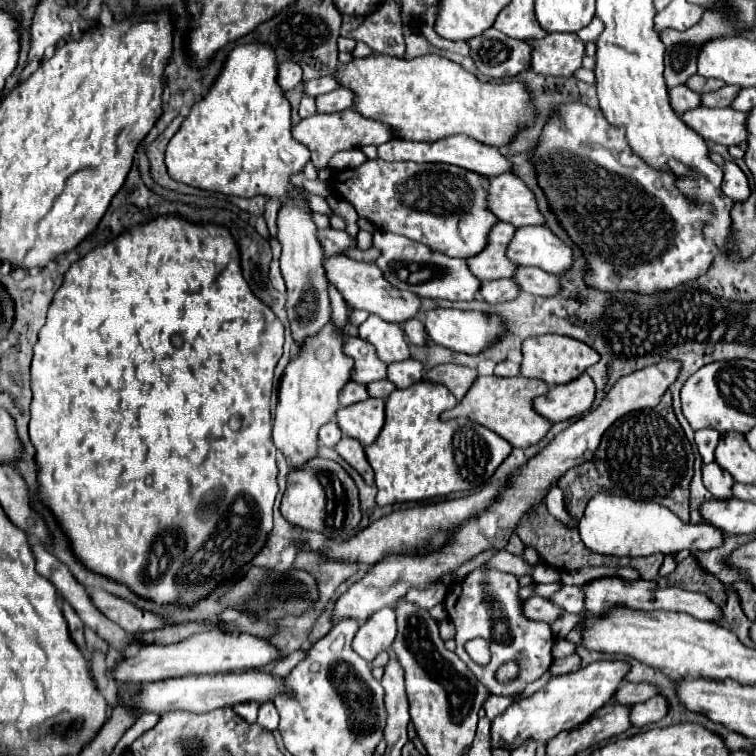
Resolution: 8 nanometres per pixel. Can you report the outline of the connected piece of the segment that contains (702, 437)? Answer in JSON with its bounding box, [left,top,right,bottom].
[695,430,721,464]

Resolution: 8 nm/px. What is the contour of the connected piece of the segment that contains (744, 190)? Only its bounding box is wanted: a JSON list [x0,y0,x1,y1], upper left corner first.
[723,162,751,202]

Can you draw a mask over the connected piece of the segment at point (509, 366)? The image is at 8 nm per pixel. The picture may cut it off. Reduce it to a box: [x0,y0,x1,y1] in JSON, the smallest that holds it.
[495,360,519,376]

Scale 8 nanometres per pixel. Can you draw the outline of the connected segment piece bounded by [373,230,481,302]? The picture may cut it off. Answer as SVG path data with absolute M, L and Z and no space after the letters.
M373 234L373 246L381 248L381 258L377 266L383 270L383 276L399 290L411 290L421 298L437 298L437 300L463 300L473 302L481 290L481 280L473 276L465 258L449 258L445 254L437 254L421 242L403 238L399 234Z

